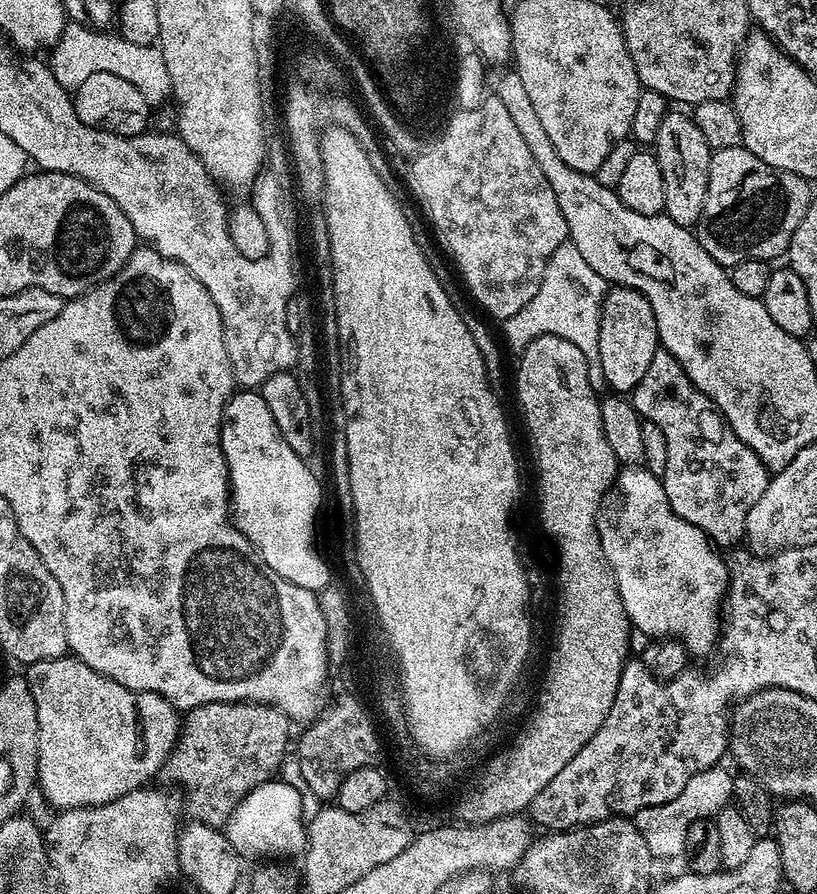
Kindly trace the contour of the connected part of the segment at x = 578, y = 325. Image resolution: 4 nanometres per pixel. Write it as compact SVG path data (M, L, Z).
M566 242L554 250L549 258L544 276L538 286L538 294L518 310L508 320L503 321L504 336L515 350L523 350L534 338L554 334L574 342L578 350L586 357L586 366L590 374L592 387L600 390L605 387L602 374L602 358L598 354L598 330L600 329L600 307L604 304L606 282L578 254L578 246Z

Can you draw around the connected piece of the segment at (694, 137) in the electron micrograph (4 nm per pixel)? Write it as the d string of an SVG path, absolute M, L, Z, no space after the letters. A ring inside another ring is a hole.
M669 110L665 114L656 135L654 159L662 174L663 211L676 223L692 226L699 221L706 206L706 190L714 149L702 130L698 130L695 119L684 112L687 111Z

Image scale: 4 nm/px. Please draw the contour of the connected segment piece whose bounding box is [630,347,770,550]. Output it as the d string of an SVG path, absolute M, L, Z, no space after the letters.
M657 347L646 375L630 393L630 399L640 419L658 426L662 438L666 438L666 470L662 479L674 514L686 518L690 526L698 526L717 549L725 550L739 540L741 543L745 539L746 514L762 498L762 490L766 490L770 479L770 470L762 458L734 434L712 400L690 382L686 370L665 348Z

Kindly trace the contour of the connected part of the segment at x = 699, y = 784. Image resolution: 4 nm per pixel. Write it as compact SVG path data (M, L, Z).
M724 766L702 770L702 774L682 786L682 794L678 794L678 798L670 798L670 802L662 806L650 806L636 813L635 824L645 838L653 858L660 859L661 856L668 860L671 856L681 855L686 846L686 830L690 830L694 822L714 818L722 809L729 807L732 800L732 777L733 773L727 772Z

